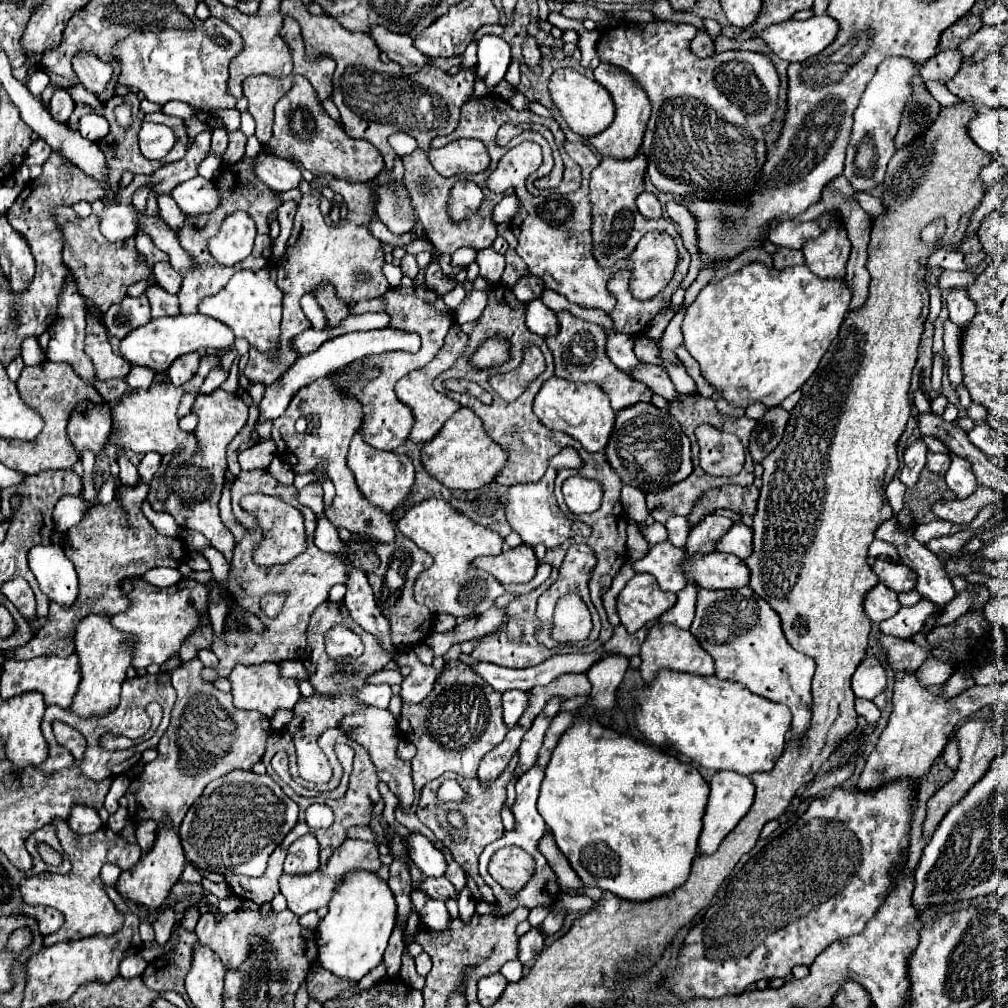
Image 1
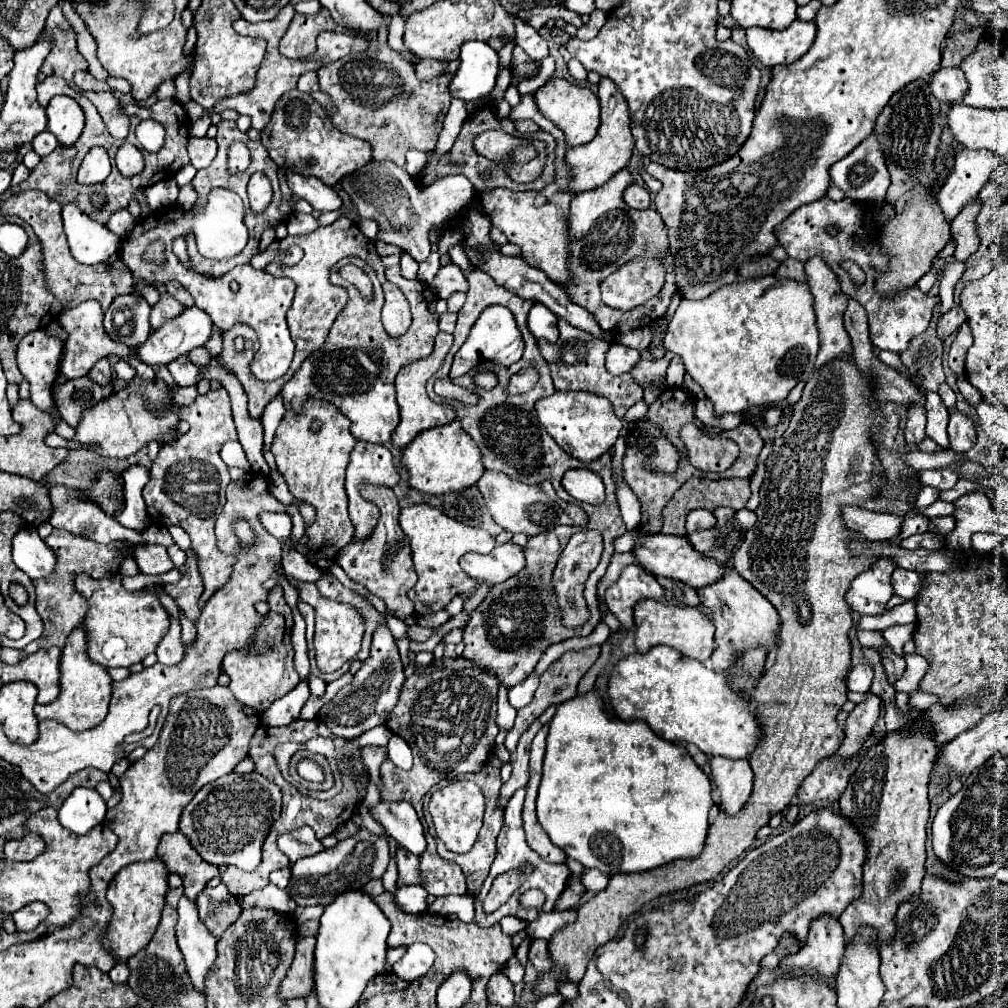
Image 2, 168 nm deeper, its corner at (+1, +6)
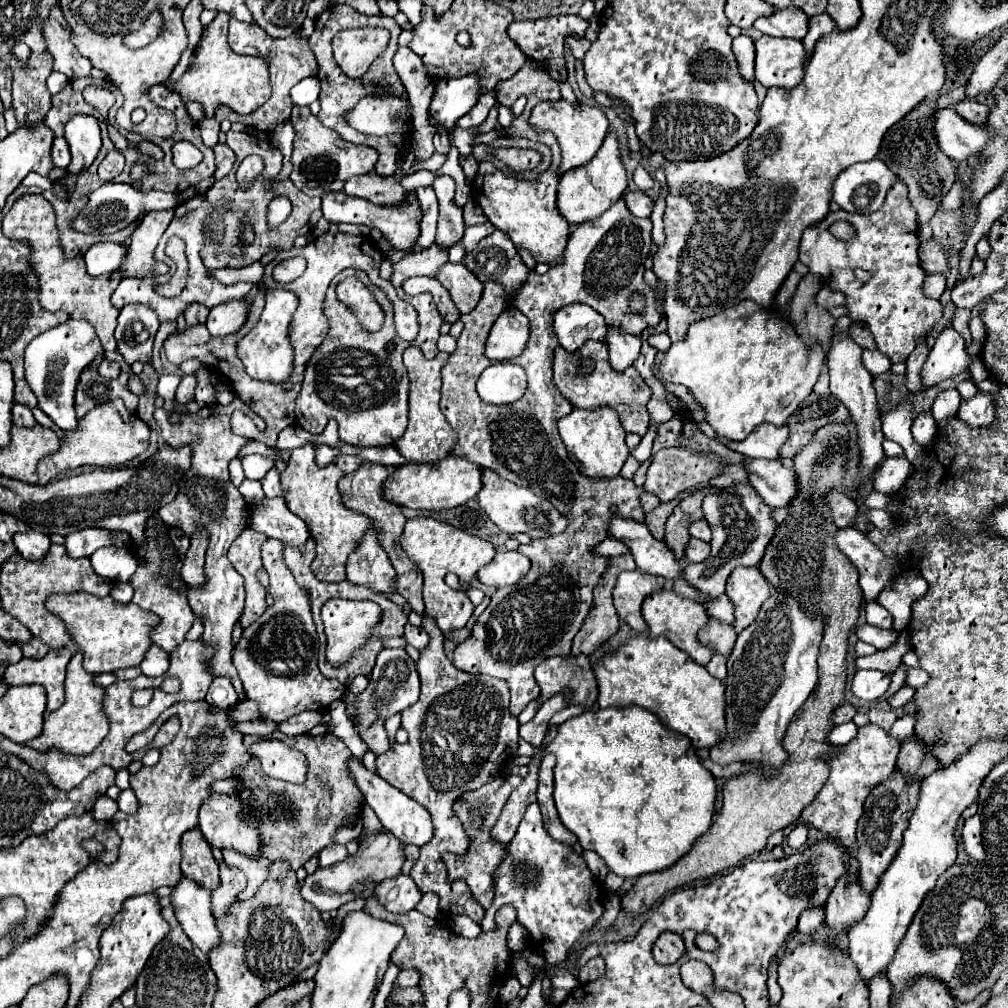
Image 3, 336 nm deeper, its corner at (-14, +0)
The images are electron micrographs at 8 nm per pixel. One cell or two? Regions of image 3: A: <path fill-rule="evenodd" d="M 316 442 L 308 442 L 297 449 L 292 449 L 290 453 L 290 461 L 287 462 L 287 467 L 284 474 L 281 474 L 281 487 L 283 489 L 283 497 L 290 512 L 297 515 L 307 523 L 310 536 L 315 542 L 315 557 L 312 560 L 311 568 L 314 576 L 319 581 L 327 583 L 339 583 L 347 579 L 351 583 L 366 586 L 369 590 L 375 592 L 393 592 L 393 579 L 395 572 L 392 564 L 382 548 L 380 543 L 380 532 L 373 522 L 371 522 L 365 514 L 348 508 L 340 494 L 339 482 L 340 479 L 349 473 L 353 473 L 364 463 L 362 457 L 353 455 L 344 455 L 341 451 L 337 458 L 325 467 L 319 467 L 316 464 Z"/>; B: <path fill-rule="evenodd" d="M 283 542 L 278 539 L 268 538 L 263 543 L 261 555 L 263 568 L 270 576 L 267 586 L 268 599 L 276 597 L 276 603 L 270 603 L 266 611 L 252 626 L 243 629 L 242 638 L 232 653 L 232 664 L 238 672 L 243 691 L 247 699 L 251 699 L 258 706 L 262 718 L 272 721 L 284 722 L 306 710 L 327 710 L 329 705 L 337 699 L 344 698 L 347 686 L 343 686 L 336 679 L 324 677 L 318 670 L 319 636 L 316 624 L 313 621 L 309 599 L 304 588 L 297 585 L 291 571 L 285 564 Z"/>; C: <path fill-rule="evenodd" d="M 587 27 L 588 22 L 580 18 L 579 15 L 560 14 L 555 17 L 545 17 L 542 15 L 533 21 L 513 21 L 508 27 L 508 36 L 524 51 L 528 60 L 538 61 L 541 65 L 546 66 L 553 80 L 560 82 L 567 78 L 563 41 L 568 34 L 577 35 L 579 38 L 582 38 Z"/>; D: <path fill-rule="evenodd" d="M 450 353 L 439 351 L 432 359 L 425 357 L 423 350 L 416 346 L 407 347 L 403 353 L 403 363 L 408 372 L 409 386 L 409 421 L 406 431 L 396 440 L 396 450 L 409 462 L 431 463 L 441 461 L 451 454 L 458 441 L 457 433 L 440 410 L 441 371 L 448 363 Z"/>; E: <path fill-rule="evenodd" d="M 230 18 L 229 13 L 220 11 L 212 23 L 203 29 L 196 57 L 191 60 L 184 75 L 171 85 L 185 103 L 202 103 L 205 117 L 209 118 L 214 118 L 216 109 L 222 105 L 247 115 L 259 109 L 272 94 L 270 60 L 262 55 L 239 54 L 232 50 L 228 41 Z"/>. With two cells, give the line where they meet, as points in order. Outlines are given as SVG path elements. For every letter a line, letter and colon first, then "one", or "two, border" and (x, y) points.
A: two, border (370, 521), (356, 543), (355, 548), (347, 556), (345, 564), (346, 578)
B: one
C: one
D: one
E: one

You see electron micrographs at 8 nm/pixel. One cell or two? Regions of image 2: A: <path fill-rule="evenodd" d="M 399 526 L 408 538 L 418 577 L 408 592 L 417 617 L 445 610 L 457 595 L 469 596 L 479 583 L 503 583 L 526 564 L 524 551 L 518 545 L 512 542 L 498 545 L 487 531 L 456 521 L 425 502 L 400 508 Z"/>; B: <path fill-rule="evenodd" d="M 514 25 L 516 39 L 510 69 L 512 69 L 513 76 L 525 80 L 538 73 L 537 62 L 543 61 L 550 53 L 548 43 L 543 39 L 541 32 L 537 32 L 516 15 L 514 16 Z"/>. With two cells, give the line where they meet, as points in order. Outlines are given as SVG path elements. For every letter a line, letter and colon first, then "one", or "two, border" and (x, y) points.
A: two, border (498, 545), (488, 553), (470, 551), (460, 558), (459, 565), (479, 582)
B: two, border (515, 44), (518, 44), (536, 62)

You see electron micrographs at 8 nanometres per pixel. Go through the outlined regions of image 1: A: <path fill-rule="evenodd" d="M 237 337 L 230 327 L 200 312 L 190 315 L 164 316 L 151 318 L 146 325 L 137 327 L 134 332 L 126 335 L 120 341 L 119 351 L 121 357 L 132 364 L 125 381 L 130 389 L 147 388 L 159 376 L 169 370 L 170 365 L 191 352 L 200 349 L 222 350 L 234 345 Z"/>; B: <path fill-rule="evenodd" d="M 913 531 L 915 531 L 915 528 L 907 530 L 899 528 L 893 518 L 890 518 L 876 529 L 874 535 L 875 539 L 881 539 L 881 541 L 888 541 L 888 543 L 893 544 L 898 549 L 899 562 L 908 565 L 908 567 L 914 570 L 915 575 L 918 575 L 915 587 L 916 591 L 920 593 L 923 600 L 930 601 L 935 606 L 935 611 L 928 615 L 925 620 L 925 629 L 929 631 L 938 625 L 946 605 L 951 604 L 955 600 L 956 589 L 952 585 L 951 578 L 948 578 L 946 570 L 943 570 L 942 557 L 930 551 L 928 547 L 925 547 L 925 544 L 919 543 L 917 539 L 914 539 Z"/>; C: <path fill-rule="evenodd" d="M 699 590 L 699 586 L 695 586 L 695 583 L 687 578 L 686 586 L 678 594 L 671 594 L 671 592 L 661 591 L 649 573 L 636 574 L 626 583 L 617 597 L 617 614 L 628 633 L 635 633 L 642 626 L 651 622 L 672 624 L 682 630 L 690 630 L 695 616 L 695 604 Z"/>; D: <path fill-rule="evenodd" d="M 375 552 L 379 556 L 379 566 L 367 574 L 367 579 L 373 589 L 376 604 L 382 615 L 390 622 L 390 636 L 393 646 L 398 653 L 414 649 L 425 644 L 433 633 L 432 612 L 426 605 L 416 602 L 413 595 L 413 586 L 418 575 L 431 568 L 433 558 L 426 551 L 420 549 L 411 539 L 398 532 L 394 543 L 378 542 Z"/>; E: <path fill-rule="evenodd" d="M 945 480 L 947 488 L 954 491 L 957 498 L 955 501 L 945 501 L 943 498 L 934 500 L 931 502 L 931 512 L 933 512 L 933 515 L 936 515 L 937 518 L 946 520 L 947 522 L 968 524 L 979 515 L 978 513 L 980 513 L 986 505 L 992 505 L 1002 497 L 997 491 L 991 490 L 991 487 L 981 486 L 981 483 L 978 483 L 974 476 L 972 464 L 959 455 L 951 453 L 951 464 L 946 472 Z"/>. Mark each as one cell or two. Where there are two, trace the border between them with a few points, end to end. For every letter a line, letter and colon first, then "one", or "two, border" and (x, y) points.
A: two, border (132, 366), (139, 364), (151, 367), (159, 375)
B: one
C: two, border (677, 594), (674, 605), (666, 610), (657, 621)
D: one
E: two, border (981, 486), (964, 498), (956, 498)

